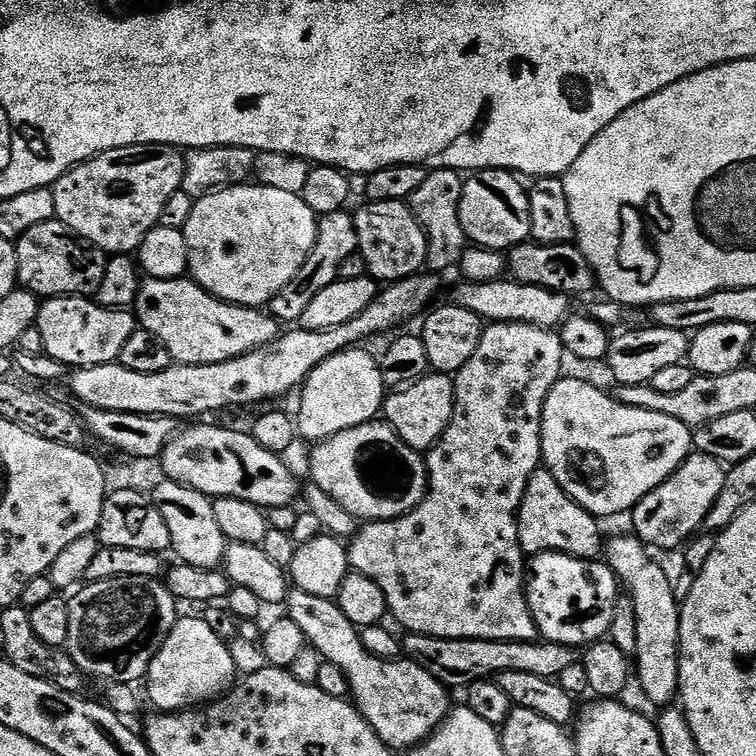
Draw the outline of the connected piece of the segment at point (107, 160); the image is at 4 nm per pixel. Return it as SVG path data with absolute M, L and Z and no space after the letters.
M135 144L100 152L94 159L59 176L51 190L56 219L73 234L102 249L105 254L132 254L139 249L145 234L159 225L170 194L181 191L183 183L184 157L177 149L170 144Z

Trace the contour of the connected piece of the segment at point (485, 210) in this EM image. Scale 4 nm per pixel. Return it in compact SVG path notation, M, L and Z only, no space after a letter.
M481 168L465 179L460 199L460 222L465 237L473 245L511 250L529 239L528 188L519 182L521 183L513 173L506 172L503 168Z

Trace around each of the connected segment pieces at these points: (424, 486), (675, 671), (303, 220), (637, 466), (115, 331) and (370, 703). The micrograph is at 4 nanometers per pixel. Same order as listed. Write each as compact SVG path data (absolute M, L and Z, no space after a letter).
M377 418L368 424L354 426L350 430L342 430L342 434L334 434L328 440L319 441L313 448L316 449L312 452L311 483L320 486L326 494L330 495L335 502L338 502L338 506L342 506L342 510L350 510L350 514L355 516L357 521L371 522L374 520L397 520L399 516L405 516L408 512L413 512L424 500L424 495L428 493L428 466L425 457L410 446L406 446L406 442L402 442L402 438L398 438L396 431L383 419Z
M635 534L629 536L616 536L612 541L607 541L602 556L619 583L628 587L627 595L634 606L634 614L638 622L638 646L634 657L634 676L640 679L640 688L644 696L652 704L668 706L677 699L680 691L680 606L681 601L676 599L672 585L673 577L667 576L654 561L651 560L649 549L643 540Z
M257 182L235 184L232 188L220 188L217 192L211 192L210 194L199 197L193 203L192 209L190 210L190 218L186 222L186 226L182 229L186 238L186 246L188 247L188 266L191 279L195 280L197 284L201 284L211 296L216 296L219 300L226 301L227 304L240 304L244 308L263 309L268 301L273 300L280 293L282 286L286 286L292 281L294 274L298 274L302 262L306 262L306 258L312 253L312 248L316 244L317 223L317 214L314 210L310 210L310 206L306 206L303 195L271 189L270 186Z
M561 378L550 390L542 414L540 454L543 467L558 478L558 486L578 502L590 515L616 516L619 512L631 513L636 503L650 494L662 482L672 477L688 459L694 448L694 432L687 424L670 418L670 414L658 414L654 410L631 408L619 404L615 395L603 392L584 380Z
M53 296L45 299L36 316L38 334L42 334L44 355L68 365L69 369L92 368L96 364L115 364L130 334L138 331L131 311L103 308L95 299L82 296Z
M335 600L313 603L312 624L300 624L305 641L317 648L327 663L338 666L348 682L351 703L366 718L368 725L382 738L382 742L393 750L407 750L427 740L450 711L449 689L413 660L397 658L383 660L370 654L360 641L358 629L342 614Z

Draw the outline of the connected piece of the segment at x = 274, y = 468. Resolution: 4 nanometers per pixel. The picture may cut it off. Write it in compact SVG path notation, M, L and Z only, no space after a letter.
M196 422L185 432L184 429L177 431L165 446L162 463L167 479L190 486L209 498L242 498L265 510L281 508L297 499L296 476L277 453L258 446L251 431L235 432L208 423L212 422Z

